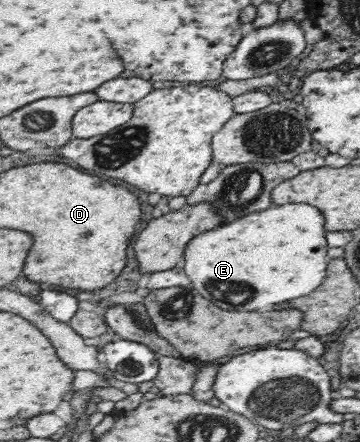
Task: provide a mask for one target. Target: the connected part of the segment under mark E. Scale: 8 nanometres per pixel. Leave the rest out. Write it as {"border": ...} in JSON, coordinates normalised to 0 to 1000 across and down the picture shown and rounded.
{"border":[[[850,459],[753,466],[531,541],[503,602],[528,633],[528,649],[539,649],[567,676],[594,686],[600,695],[622,704],[753,708],[756,690],[856,667],[903,633],[919,586],[908,572],[914,559],[900,518],[894,482],[878,468],[861,468]]]}

